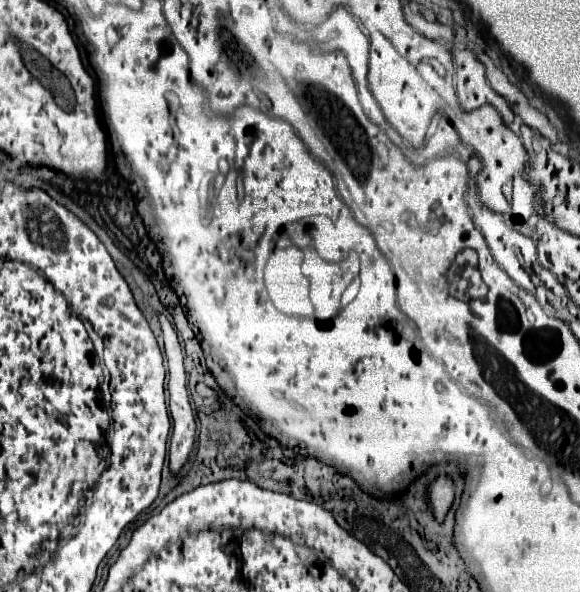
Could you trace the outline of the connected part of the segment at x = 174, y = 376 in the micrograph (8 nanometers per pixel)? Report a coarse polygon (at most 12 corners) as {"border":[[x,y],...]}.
{"border":[[159,324],[169,362],[173,434],[169,468],[177,474],[195,446],[195,416],[173,324]]}

